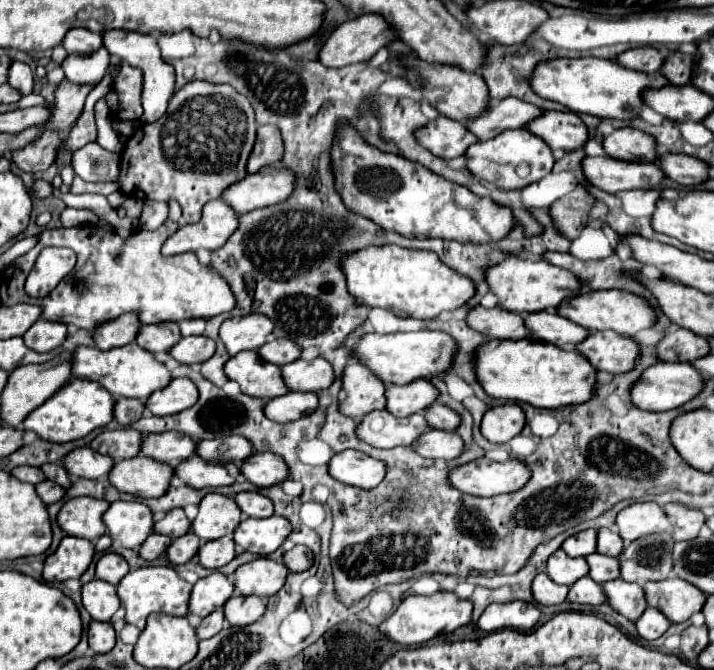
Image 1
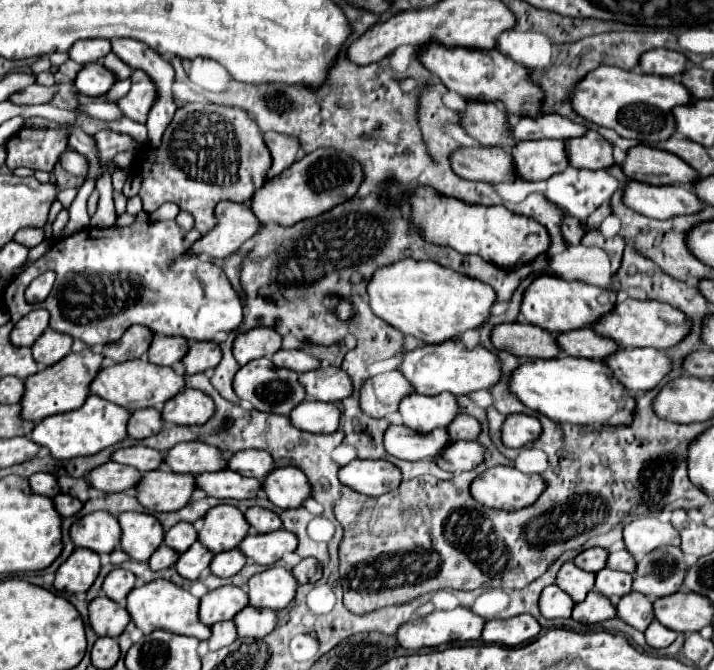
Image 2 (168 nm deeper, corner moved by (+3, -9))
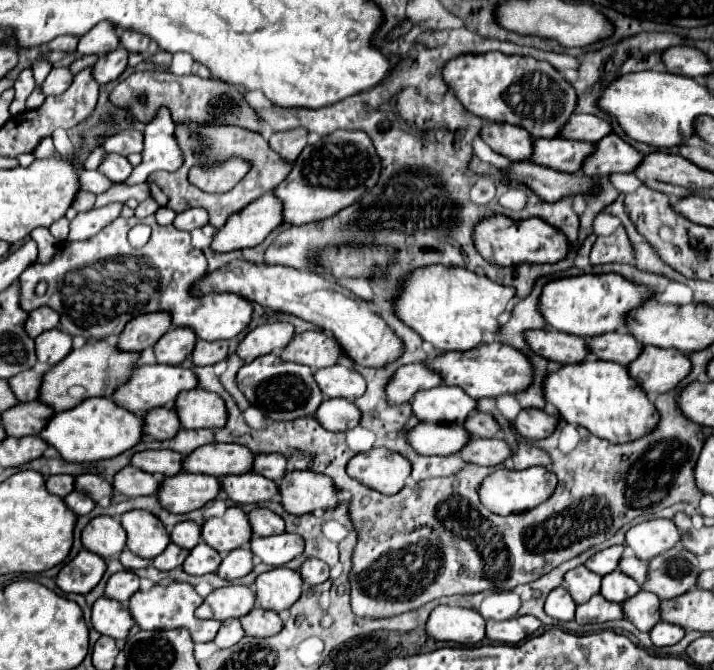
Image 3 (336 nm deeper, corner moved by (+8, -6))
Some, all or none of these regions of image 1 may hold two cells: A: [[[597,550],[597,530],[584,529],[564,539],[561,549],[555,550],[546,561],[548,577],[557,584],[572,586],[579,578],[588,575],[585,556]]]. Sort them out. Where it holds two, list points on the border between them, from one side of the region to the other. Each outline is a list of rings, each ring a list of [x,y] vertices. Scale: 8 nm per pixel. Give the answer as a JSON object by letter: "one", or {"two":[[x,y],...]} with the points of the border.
{"A":{"two":[[560,549],[563,549],[572,557],[584,557]]}}

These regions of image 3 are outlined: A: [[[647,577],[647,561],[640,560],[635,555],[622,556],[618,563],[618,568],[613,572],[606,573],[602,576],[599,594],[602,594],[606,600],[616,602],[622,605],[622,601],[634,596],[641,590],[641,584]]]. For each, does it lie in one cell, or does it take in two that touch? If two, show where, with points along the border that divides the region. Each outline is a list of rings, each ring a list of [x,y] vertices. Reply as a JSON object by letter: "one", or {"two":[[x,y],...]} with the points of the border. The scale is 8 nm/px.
{"A":{"two":[[616,569],[629,575],[640,585]]}}

